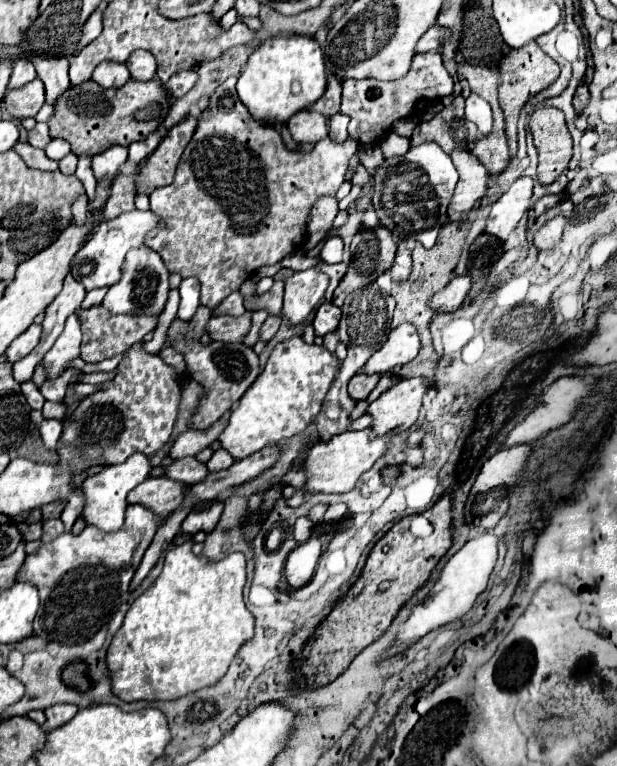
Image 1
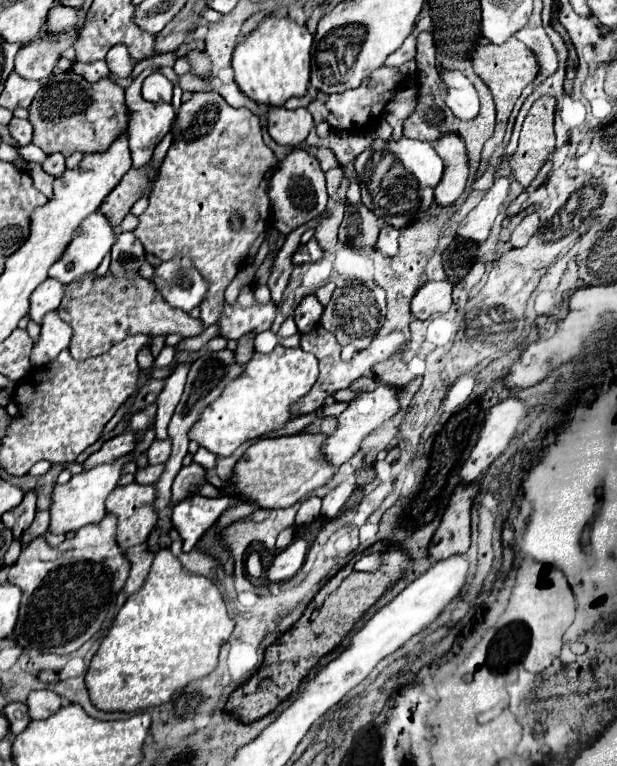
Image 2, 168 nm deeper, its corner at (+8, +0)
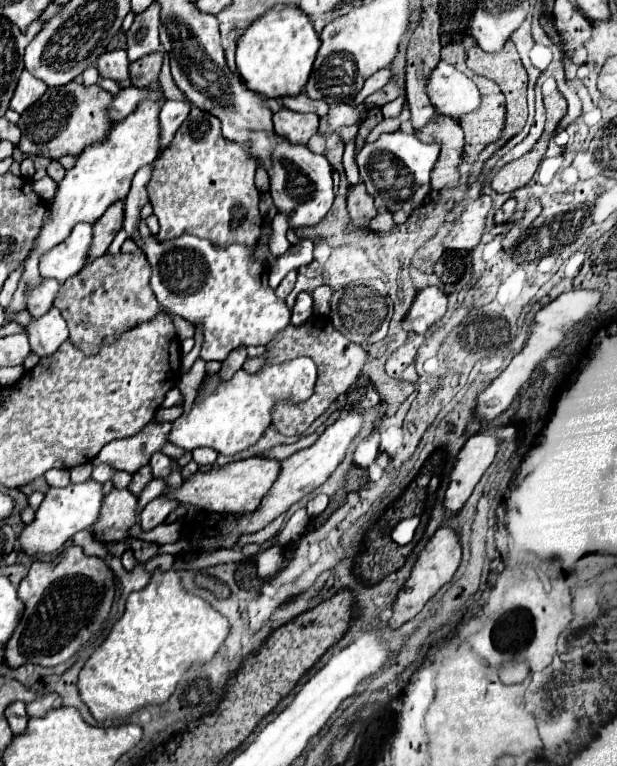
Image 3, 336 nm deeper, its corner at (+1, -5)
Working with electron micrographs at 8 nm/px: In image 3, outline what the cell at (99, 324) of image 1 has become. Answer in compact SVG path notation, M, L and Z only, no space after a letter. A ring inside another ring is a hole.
M126 253L94 259L78 275L62 283L54 307L60 309L68 323L72 345L76 345L84 355L100 353L100 347L114 343L138 323L148 323L160 313L168 315L168 311L158 305L150 289L150 263L146 257Z

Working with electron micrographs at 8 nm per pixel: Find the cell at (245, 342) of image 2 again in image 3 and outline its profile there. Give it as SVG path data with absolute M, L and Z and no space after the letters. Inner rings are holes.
M236 347L224 361L222 369L220 369L220 377L226 381L226 379L232 379L232 375L242 369L244 361L248 359L248 353L246 353L246 347Z

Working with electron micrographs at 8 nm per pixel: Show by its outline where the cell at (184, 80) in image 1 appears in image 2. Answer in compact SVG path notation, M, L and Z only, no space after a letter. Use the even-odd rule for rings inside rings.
M151 74L143 82L141 96L149 102L171 102L173 84L163 74Z

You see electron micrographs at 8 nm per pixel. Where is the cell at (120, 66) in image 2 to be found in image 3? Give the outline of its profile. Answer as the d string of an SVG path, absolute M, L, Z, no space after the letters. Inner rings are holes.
M114 49L108 51L100 57L98 61L98 73L102 77L114 79L114 81L124 81L130 79L130 61L124 49Z

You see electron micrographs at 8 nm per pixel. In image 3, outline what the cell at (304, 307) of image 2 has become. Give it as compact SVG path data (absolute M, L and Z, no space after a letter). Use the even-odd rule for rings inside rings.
M300 293L296 299L296 305L292 309L292 323L294 325L304 325L304 321L308 321L308 317L312 317L314 307L312 307L312 295L310 293Z

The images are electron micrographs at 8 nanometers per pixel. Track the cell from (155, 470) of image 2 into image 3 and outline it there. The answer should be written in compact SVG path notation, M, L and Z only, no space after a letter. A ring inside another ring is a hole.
M146 465L146 467L142 467L142 469L138 469L138 471L134 473L132 483L128 485L128 489L130 489L134 495L140 495L142 489L144 489L152 479L154 479L154 477L152 477L152 469L150 469L150 465Z

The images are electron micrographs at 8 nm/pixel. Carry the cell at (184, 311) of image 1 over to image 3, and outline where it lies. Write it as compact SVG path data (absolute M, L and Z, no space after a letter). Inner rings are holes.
M140 235L134 237L136 245L142 247L148 255L148 263L152 267L152 291L158 299L158 303L168 309L172 315L180 315L186 321L200 325L204 333L204 343L200 357L204 361L224 361L228 353L240 345L266 345L272 341L272 337L280 331L286 329L290 321L290 309L282 299L274 295L274 291L268 285L268 267L252 259L252 247L244 245L230 245L226 249L216 249L212 243L206 239L194 237L194 235L182 235L174 241L158 243L154 237L148 241L142 241Z

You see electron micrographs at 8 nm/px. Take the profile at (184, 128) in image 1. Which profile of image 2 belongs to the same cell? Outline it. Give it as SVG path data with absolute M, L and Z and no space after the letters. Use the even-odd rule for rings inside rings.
M147 166L145 168L131 168L125 178L117 184L117 188L103 200L99 212L111 222L113 228L119 228L123 218L129 214L131 206L137 198L147 192Z

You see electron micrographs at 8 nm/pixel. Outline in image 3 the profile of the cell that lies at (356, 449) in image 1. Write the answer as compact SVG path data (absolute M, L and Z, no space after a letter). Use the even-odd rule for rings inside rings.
M250 457L242 461L228 463L222 469L212 469L210 473L196 473L180 489L172 489L170 495L178 499L180 503L190 503L198 509L210 511L210 513L232 513L232 515L248 515L254 513L268 489L276 483L276 477L280 475L280 461L272 457Z

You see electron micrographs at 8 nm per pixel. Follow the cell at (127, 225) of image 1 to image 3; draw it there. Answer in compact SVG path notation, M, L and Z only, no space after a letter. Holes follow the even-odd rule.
M80 223L74 231L52 251L40 257L40 273L42 277L52 277L58 283L74 277L84 269L90 259L90 245L92 245L92 225Z

